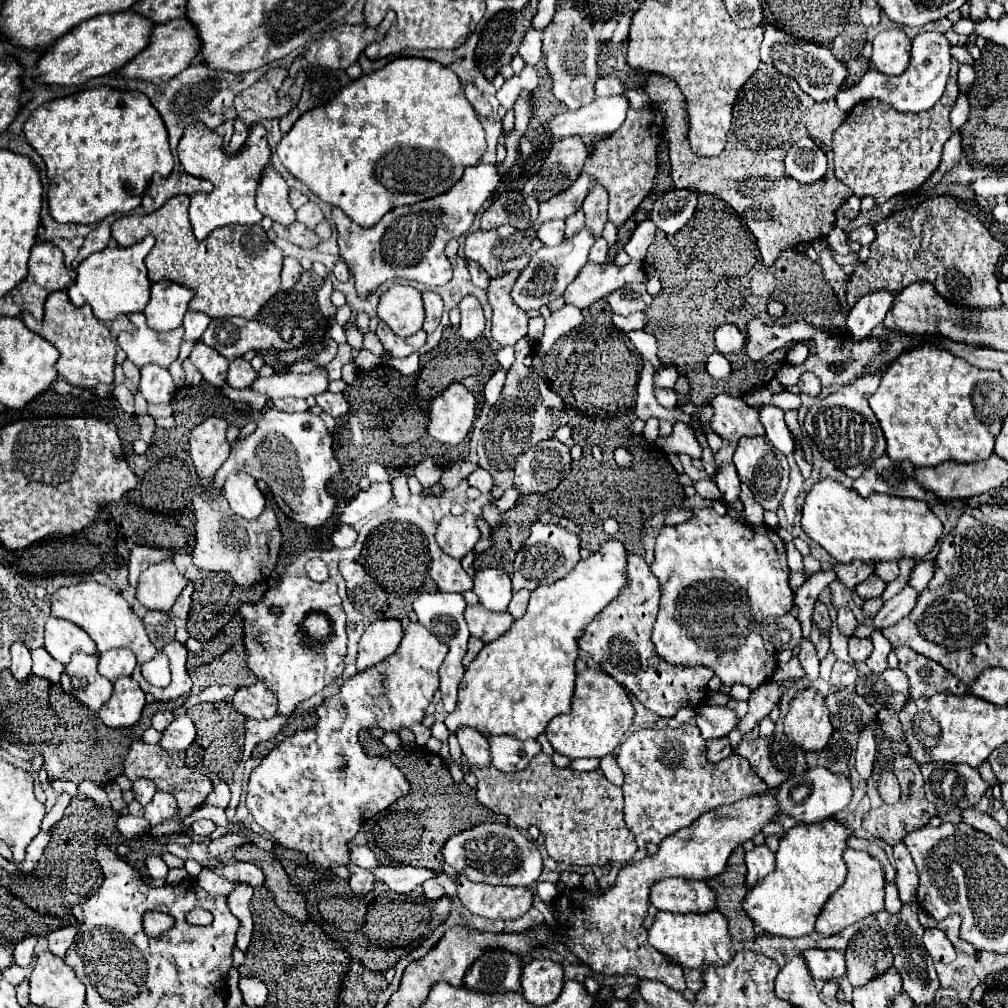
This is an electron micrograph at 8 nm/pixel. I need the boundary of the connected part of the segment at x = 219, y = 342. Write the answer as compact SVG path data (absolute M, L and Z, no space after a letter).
M214 318L210 322L210 326L206 328L206 332L202 334L200 342L204 342L206 346L214 348L216 352L220 352L222 356L226 356L228 360L234 360L242 354L246 354L248 350L266 350L266 348L278 348L278 350L292 350L292 348L300 348L304 344L304 330L296 328L294 336L284 342L278 334L276 328L266 326L264 322L258 320L244 320L244 318Z

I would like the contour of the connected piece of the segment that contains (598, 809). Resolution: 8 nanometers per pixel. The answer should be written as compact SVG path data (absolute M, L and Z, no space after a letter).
M544 752L536 754L526 770L506 774L492 766L472 766L462 754L462 764L470 768L476 778L476 798L490 812L504 814L518 830L538 826L546 838L546 850L552 860L576 866L606 866L626 864L636 848L632 832L624 824L622 790L606 780L598 770L574 772L570 768L556 768Z

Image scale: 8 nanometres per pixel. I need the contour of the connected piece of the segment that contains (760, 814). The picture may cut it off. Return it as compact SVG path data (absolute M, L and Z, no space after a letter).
M768 788L764 794L738 800L730 806L720 806L708 814L702 814L692 826L668 836L654 856L628 864L620 870L616 884L600 896L592 896L586 890L572 888L556 900L558 926L568 942L570 950L586 962L594 972L602 974L632 974L638 978L660 980L676 992L686 990L682 968L670 964L658 950L648 946L642 920L648 910L648 892L656 880L668 876L684 876L694 880L706 880L718 876L728 856L736 846L752 840L774 816L780 814L776 806L776 790Z

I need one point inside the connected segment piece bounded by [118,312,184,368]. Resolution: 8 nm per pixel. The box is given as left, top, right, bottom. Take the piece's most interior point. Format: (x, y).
(140, 340)

